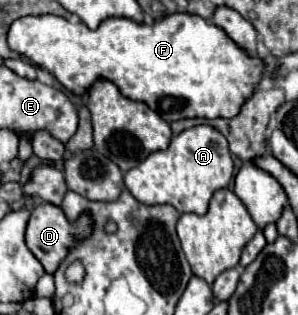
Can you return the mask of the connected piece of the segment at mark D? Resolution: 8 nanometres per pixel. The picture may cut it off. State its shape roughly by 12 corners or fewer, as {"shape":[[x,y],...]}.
{"shape":[[41,203],[27,223],[27,247],[53,273],[91,225],[69,223]]}

